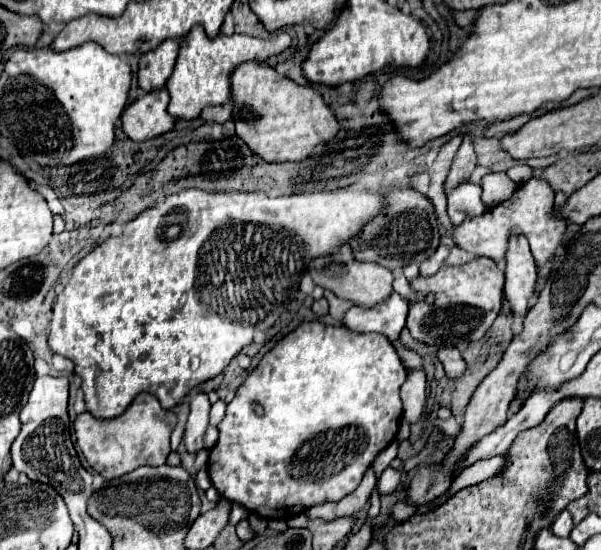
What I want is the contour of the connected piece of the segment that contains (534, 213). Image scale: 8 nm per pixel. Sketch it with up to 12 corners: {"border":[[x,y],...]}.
{"border":[[532,177],[510,199],[454,229],[460,249],[506,259],[512,231],[542,269],[566,223],[552,187]]}

